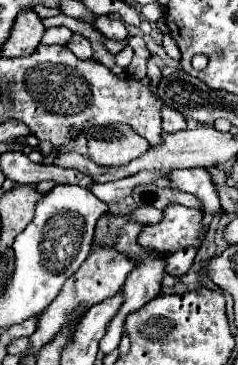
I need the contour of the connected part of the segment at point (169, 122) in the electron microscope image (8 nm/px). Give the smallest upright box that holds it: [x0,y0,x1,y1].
[161,106,187,133]

